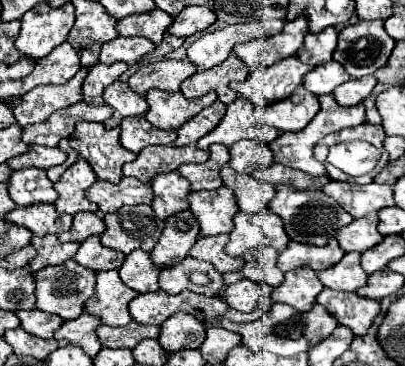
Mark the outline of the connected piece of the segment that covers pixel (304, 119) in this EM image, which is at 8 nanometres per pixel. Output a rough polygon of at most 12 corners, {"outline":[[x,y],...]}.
{"outline":[[305,87],[267,105],[277,131],[305,129],[319,113],[319,97]]}

